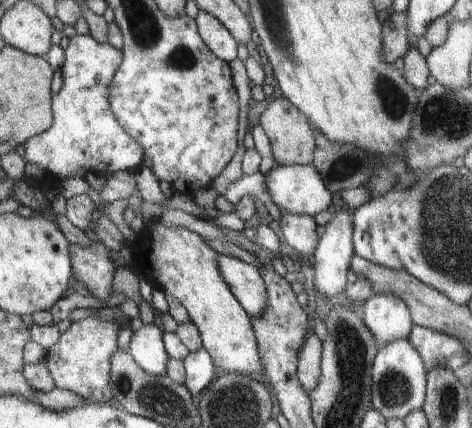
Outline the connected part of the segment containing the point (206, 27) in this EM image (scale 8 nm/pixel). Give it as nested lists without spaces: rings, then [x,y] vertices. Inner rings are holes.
[[[199,9],[197,21],[199,22],[200,34],[207,46],[224,62],[236,61],[238,44],[236,44],[237,40],[231,31],[215,15],[208,14],[202,9]]]

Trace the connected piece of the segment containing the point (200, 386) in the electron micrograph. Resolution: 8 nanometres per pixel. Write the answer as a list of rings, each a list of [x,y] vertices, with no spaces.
[[[202,347],[193,352],[185,360],[187,368],[187,381],[185,385],[190,389],[193,396],[200,396],[200,392],[212,382],[214,376],[215,362],[210,353]]]

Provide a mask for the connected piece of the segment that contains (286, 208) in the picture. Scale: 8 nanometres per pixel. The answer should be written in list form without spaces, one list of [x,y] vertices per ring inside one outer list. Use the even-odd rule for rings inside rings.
[[[276,164],[266,174],[262,174],[265,188],[274,205],[282,213],[290,215],[310,215],[324,212],[332,203],[332,193],[326,188],[323,178],[314,165]]]

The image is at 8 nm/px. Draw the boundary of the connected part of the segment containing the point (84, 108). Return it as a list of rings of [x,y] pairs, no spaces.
[[[92,34],[76,35],[66,41],[65,49],[66,63],[62,69],[65,80],[64,88],[53,98],[53,106],[56,109],[56,126],[44,134],[31,138],[24,145],[22,152],[27,162],[47,170],[51,178],[58,181],[76,177],[74,174],[78,170],[85,170],[86,173],[94,172],[105,178],[118,171],[140,171],[147,154],[140,142],[128,134],[119,118],[114,114],[111,101],[111,86],[125,61],[124,51],[117,49],[113,44],[100,44]]]

